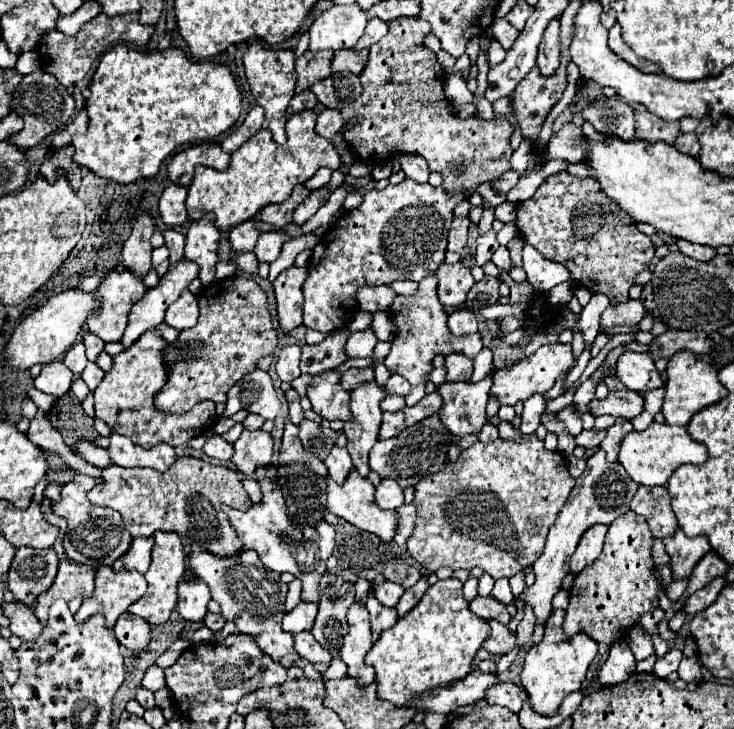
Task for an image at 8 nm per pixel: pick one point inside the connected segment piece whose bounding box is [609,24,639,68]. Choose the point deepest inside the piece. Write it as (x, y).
(616, 43)

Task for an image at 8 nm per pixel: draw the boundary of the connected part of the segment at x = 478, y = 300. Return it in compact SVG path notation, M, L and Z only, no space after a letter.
M485 276L481 282L477 282L469 294L467 294L467 306L475 310L475 314L479 314L483 308L491 306L491 304L497 304L499 302L499 284L501 280L499 278L493 278L493 276Z

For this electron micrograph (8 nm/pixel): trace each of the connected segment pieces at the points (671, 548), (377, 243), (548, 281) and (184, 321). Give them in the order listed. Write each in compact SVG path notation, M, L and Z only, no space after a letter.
M677 528L671 536L663 538L665 550L671 556L671 570L675 578L689 578L695 564L711 550L709 540L705 536L685 536L681 528Z
M405 178L401 184L395 184L395 186L389 184L385 190L377 190L377 188L365 190L363 202L351 212L345 212L337 220L337 224L321 236L319 246L313 248L309 276L303 284L303 294L305 294L303 324L319 332L333 332L333 330L345 328L357 310L355 290L359 286L363 284L379 286L379 284L391 284L395 280L419 282L421 278L435 272L445 258L447 232L453 220L453 210L463 200L467 200L463 192L451 194L443 186L433 188L427 182L419 184L409 178Z
M527 242L523 246L523 268L527 272L527 282L535 288L535 292L541 294L547 294L553 286L561 282L573 282L573 276L567 266L543 258L543 254Z
M185 290L177 302L173 302L167 312L165 312L165 324L175 328L175 330L185 330L185 328L191 328L197 324L197 316L199 316L199 310L197 310L197 298Z

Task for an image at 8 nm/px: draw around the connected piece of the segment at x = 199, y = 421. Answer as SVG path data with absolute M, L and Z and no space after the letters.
M153 330L141 334L141 338L113 356L113 366L101 380L101 384L93 390L95 394L95 416L103 420L111 432L123 434L131 438L137 446L153 448L157 444L169 444L169 446L181 446L187 444L190 439L197 436L203 430L209 430L217 422L215 404L213 402L199 402L189 412L179 416L167 416L155 410L153 396L167 380L161 350L167 346L167 342Z

